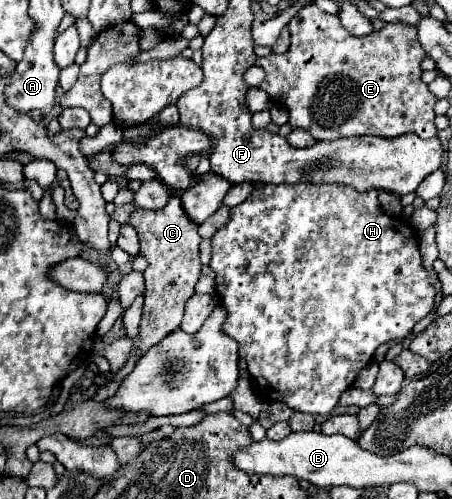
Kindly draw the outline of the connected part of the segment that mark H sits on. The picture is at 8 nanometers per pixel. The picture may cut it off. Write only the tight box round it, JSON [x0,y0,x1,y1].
[210,183,436,415]

